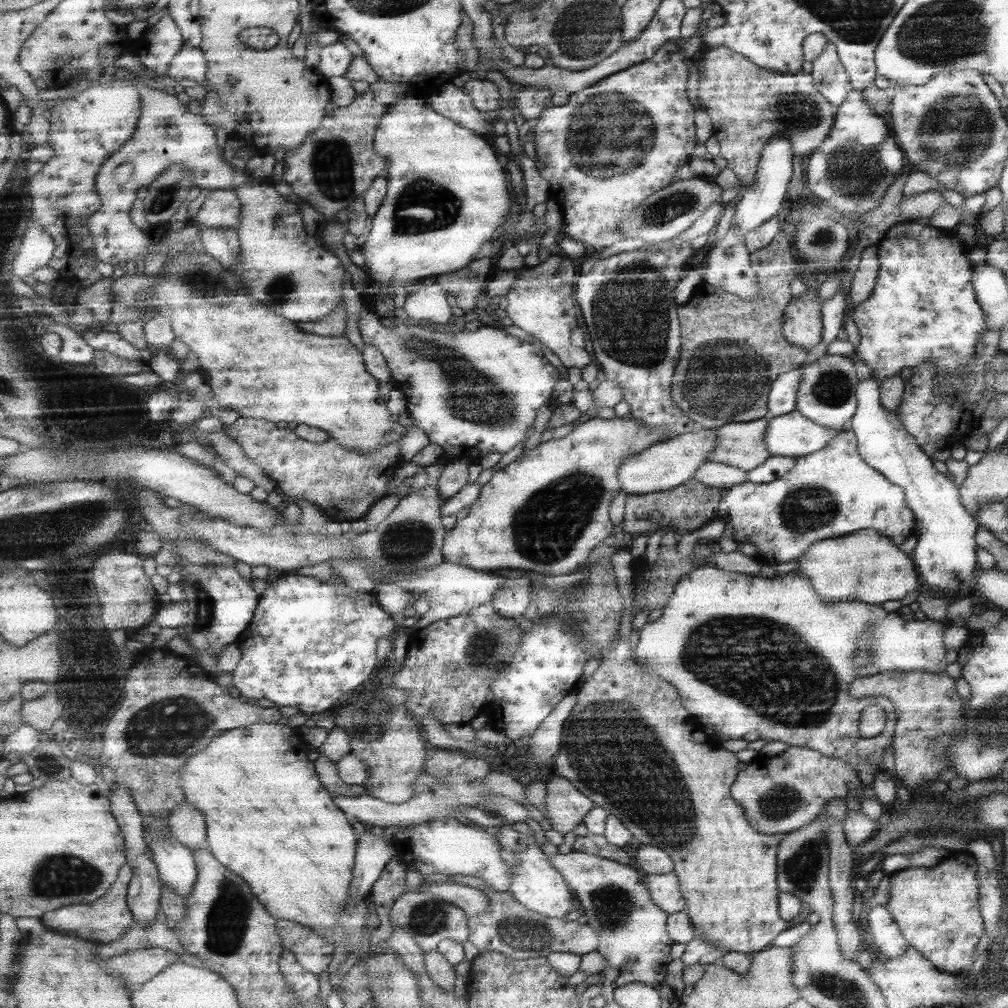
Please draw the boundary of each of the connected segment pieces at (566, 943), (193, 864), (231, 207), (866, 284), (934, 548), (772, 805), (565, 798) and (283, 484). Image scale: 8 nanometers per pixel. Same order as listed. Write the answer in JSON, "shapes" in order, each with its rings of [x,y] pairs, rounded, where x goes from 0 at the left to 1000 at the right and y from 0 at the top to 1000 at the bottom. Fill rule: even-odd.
{"shapes":[[[[481,883],[483,889],[487,891],[487,901],[485,905],[465,911],[465,921],[467,921],[467,935],[473,937],[477,944],[481,942],[491,942],[499,944],[507,950],[543,950],[549,944],[563,944],[563,946],[572,946],[580,948],[586,944],[592,944],[594,940],[594,925],[586,923],[582,917],[574,915],[561,915],[559,911],[547,913],[543,909],[537,909],[525,901],[521,901],[505,883],[503,885],[491,885],[491,883]]],[[[164,829],[154,831],[152,837],[148,839],[150,839],[152,855],[156,857],[164,879],[168,879],[172,885],[176,885],[186,893],[191,887],[191,881],[197,873],[193,843],[178,837],[176,833],[172,835]]],[[[211,188],[207,190],[201,206],[193,216],[193,224],[215,226],[215,228],[237,228],[241,204],[233,188]]],[[[860,244],[854,250],[854,260],[850,268],[844,272],[844,282],[842,282],[842,304],[854,302],[858,296],[864,294],[864,288],[868,284],[872,270],[872,256],[870,256],[870,244]]],[[[868,375],[852,379],[848,383],[848,395],[850,405],[840,421],[848,431],[850,448],[858,460],[896,486],[898,502],[906,508],[912,522],[910,540],[904,548],[904,556],[910,562],[912,571],[920,581],[939,585],[955,583],[963,589],[971,563],[967,540],[967,528],[971,526],[971,520],[953,500],[951,484],[947,484],[943,472],[932,470],[926,464],[924,454],[908,440],[906,433],[898,429],[892,415],[874,403],[872,379]]],[[[783,740],[779,742],[779,746],[775,746],[769,752],[751,752],[749,756],[743,756],[737,760],[737,764],[731,768],[731,774],[727,774],[725,778],[725,792],[737,802],[737,810],[743,815],[743,819],[749,825],[755,827],[777,827],[777,825],[789,825],[801,817],[805,817],[813,806],[816,804],[816,800],[824,794],[836,794],[840,792],[842,786],[848,788],[848,792],[854,796],[856,794],[856,778],[852,774],[852,768],[846,766],[844,760],[840,760],[836,754],[826,754],[816,750],[814,746],[809,746],[805,742],[791,742],[791,740]]],[[[547,768],[543,774],[543,808],[549,823],[555,827],[564,827],[568,821],[580,815],[580,810],[592,802],[592,798],[572,784],[563,772]]],[[[237,415],[231,423],[225,423],[225,429],[241,448],[259,462],[271,476],[277,480],[277,488],[289,498],[291,494],[303,494],[322,506],[326,516],[332,518],[348,518],[360,516],[372,500],[386,492],[408,492],[408,474],[402,476],[400,482],[394,484],[392,490],[386,490],[386,478],[392,476],[392,468],[398,460],[402,460],[398,452],[398,438],[382,442],[374,448],[348,448],[330,438],[330,435],[322,440],[309,440],[301,437],[293,427],[275,425],[269,417],[255,417],[255,415]]]]}

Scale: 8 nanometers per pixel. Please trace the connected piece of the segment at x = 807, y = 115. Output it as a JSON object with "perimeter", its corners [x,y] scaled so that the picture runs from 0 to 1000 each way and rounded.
{"perimeter":[[[711,46],[711,48],[701,48],[697,54],[697,79],[693,77],[693,101],[695,107],[701,109],[707,121],[707,133],[711,135],[715,143],[715,155],[723,161],[723,169],[735,179],[737,185],[747,183],[751,175],[751,165],[755,161],[755,151],[763,143],[767,135],[781,135],[787,143],[787,157],[789,155],[803,155],[822,133],[822,127],[828,117],[826,103],[822,103],[811,87],[807,87],[807,77],[805,73],[771,73],[763,71],[751,63],[747,63],[743,58],[727,52],[723,46]]]}

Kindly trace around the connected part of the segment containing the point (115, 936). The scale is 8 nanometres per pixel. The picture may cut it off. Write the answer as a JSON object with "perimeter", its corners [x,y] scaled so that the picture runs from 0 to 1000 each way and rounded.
{"perimeter":[[[126,857],[120,863],[118,873],[112,877],[112,881],[108,881],[108,885],[100,893],[96,893],[92,897],[74,897],[74,899],[59,901],[55,905],[47,905],[43,909],[45,919],[49,923],[57,925],[57,927],[78,929],[78,931],[84,931],[88,935],[98,935],[98,937],[120,933],[132,921],[132,917],[134,917],[134,907],[128,901],[128,879],[130,879],[134,867],[136,867],[136,863]]]}

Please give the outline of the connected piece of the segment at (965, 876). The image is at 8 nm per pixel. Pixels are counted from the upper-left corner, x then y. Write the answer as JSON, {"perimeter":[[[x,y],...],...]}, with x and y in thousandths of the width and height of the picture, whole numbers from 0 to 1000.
{"perimeter":[[[945,845],[926,861],[900,861],[882,867],[880,893],[878,911],[890,919],[902,940],[908,940],[936,966],[957,968],[963,962],[965,938],[977,925],[969,895],[969,855],[963,847]]]}

